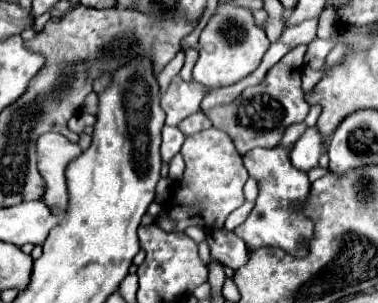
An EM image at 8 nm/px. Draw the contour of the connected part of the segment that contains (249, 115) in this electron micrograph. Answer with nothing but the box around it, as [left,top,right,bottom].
[205,45,309,155]

